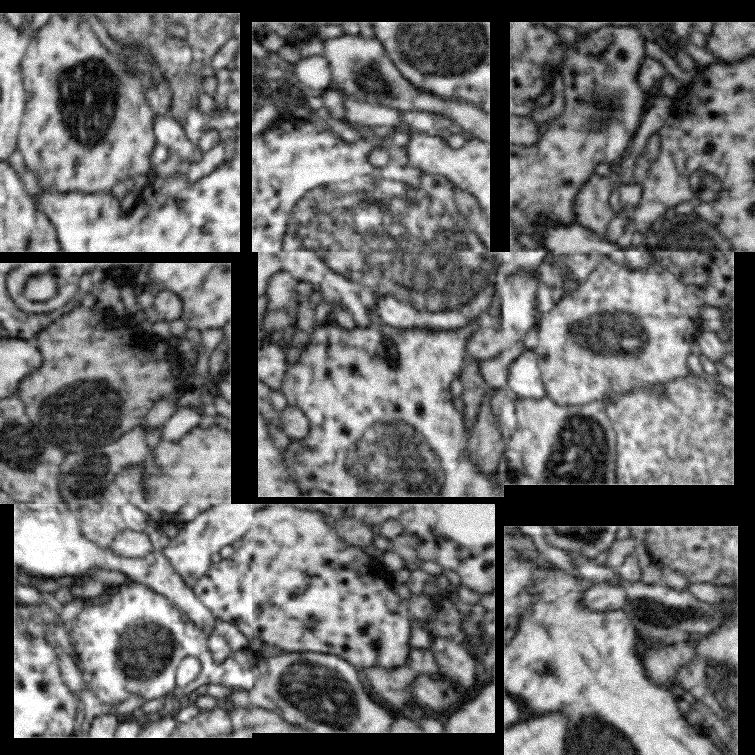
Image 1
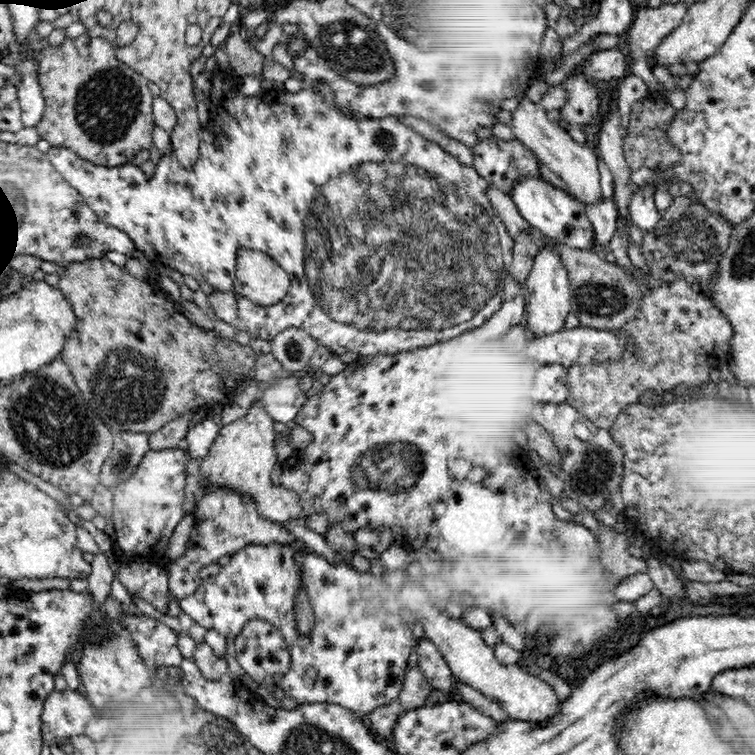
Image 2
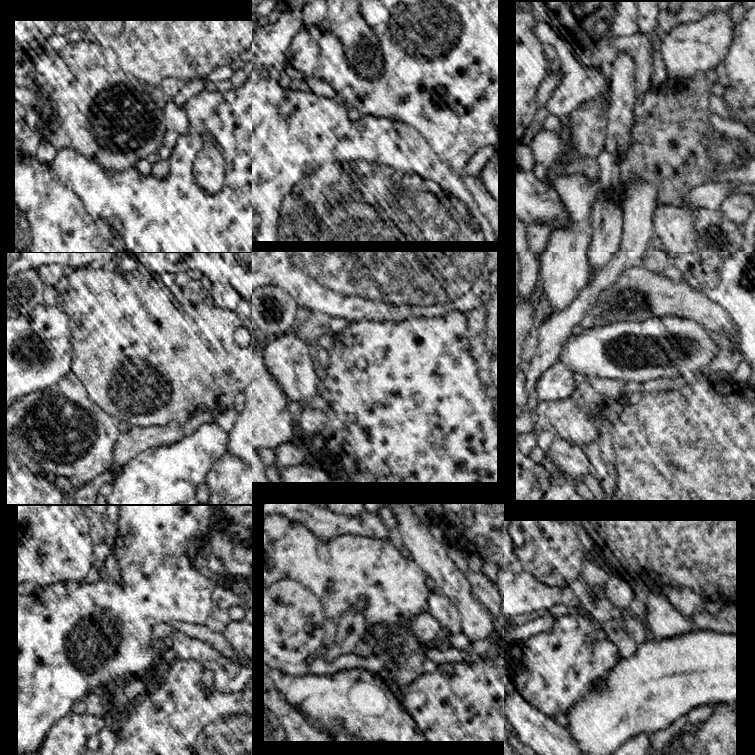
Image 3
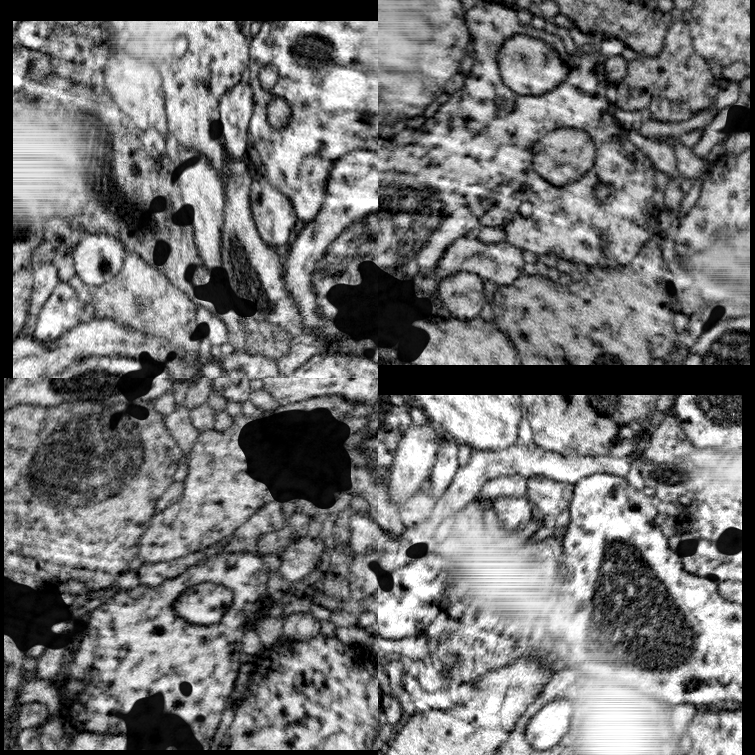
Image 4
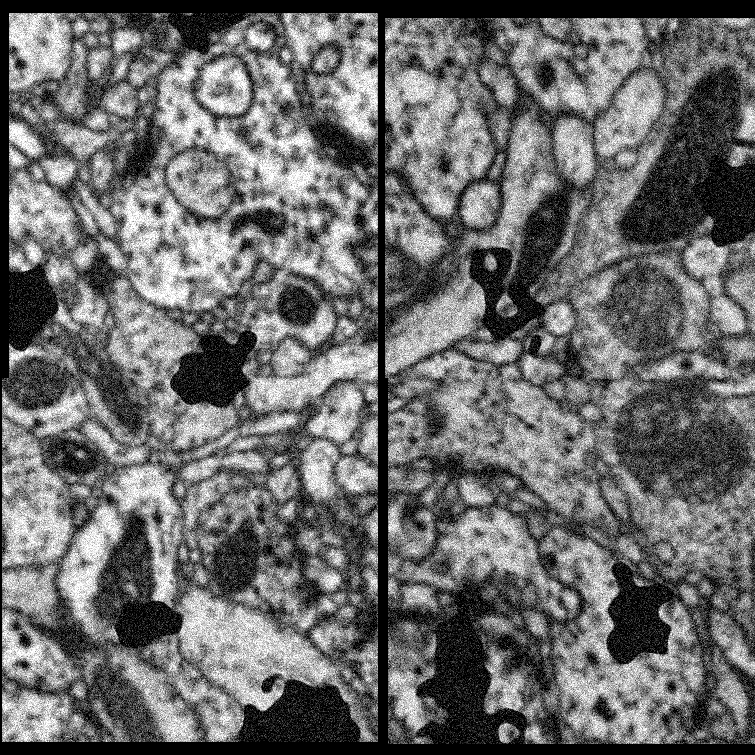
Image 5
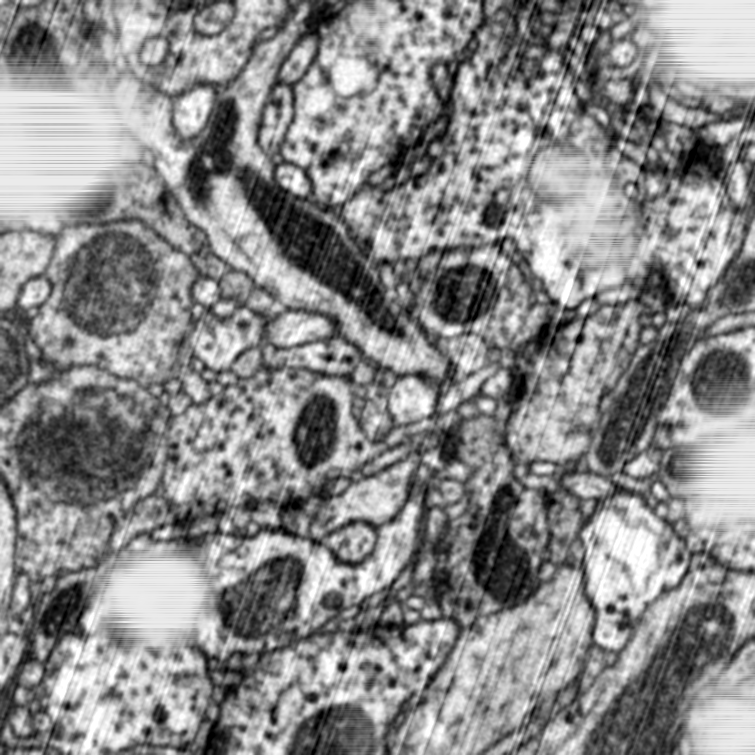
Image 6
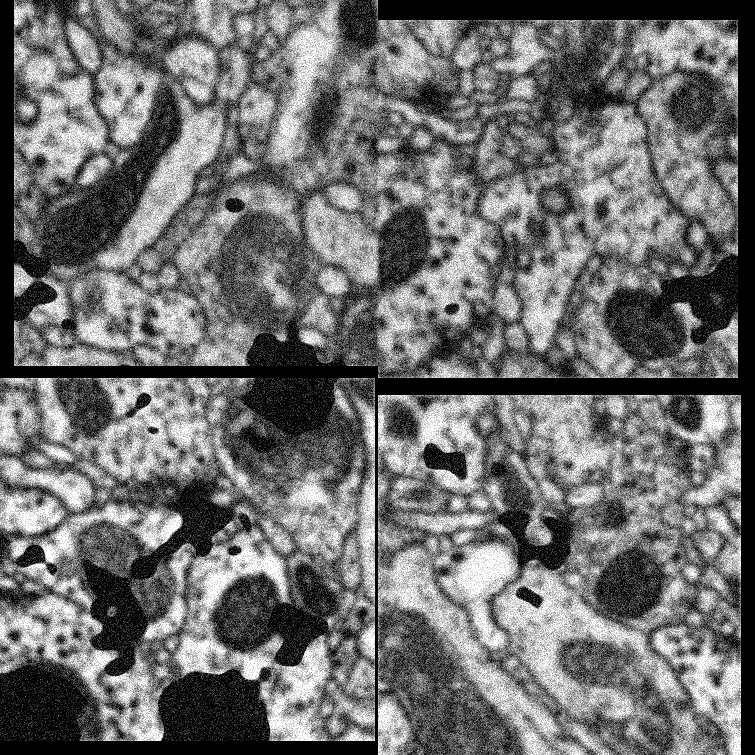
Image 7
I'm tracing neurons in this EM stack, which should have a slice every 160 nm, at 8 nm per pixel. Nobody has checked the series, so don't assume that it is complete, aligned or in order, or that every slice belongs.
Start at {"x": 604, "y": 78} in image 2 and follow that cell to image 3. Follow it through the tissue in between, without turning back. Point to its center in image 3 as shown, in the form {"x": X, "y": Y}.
{"x": 579, "y": 84}

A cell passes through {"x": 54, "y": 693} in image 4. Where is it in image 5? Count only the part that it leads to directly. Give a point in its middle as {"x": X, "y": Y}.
{"x": 728, "y": 689}

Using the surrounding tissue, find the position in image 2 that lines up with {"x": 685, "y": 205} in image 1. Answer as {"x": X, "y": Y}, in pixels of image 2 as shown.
{"x": 678, "y": 192}

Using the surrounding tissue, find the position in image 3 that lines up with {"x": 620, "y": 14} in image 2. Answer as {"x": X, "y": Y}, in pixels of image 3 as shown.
{"x": 632, "y": 15}

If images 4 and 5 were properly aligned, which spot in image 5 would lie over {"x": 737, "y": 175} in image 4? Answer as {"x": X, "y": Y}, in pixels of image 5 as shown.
{"x": 26, "y": 189}

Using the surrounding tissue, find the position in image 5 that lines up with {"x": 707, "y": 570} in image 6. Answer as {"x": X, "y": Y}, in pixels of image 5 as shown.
{"x": 52, "y": 558}

